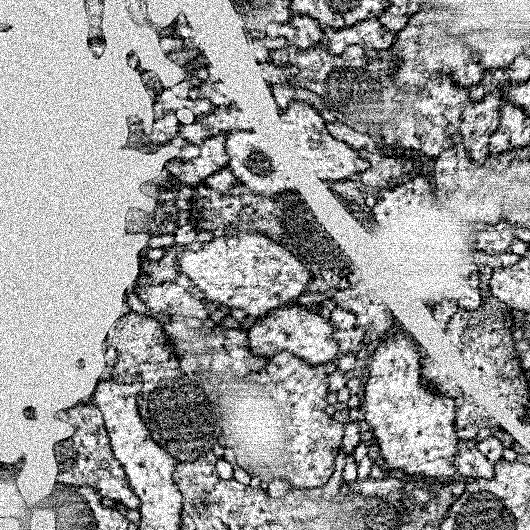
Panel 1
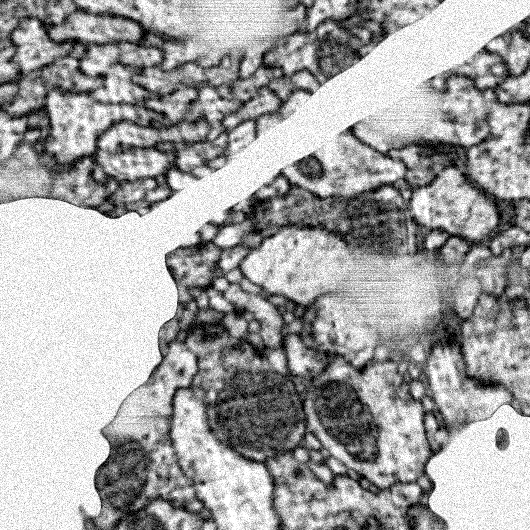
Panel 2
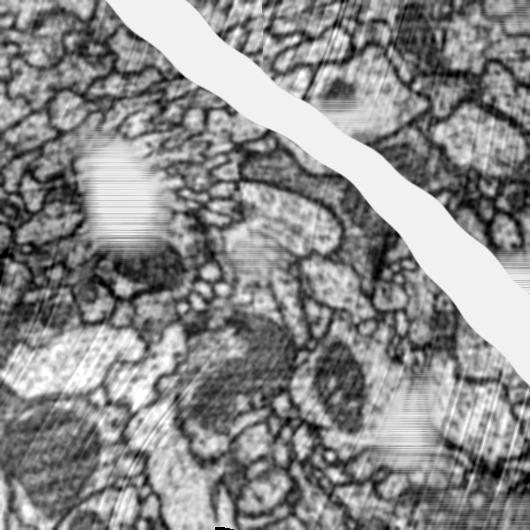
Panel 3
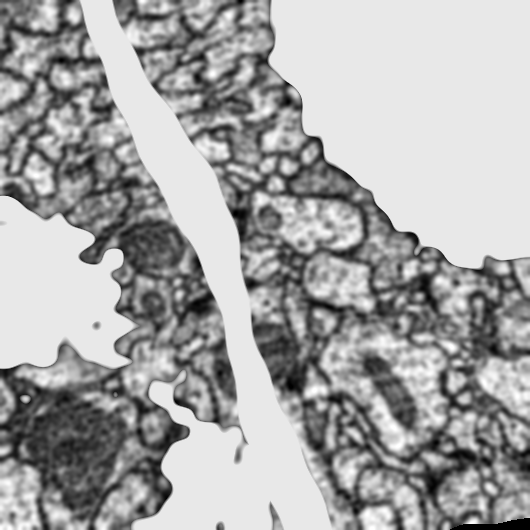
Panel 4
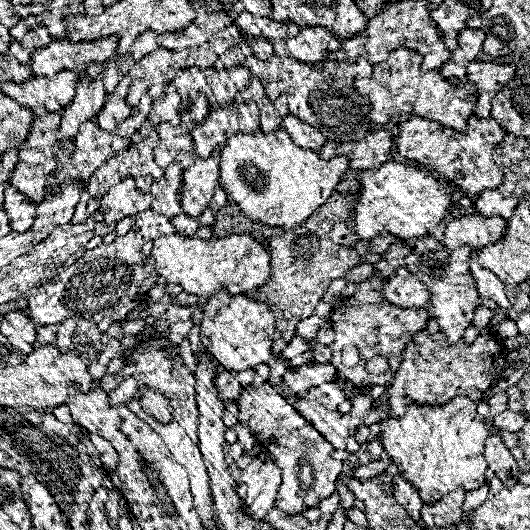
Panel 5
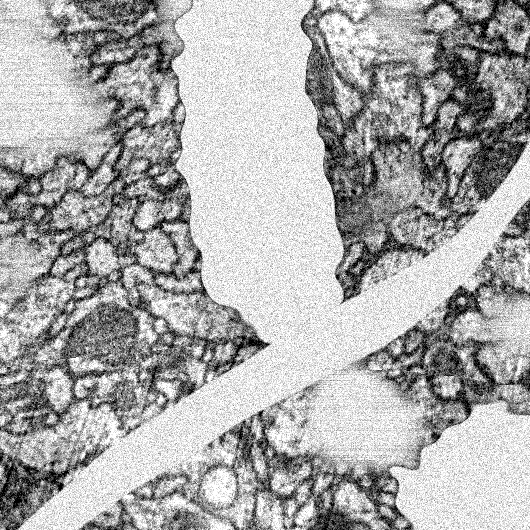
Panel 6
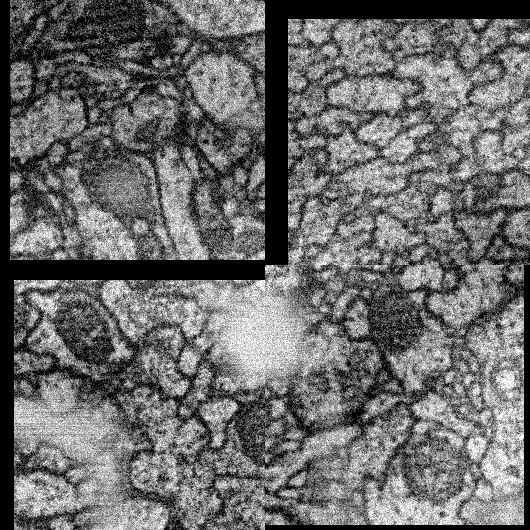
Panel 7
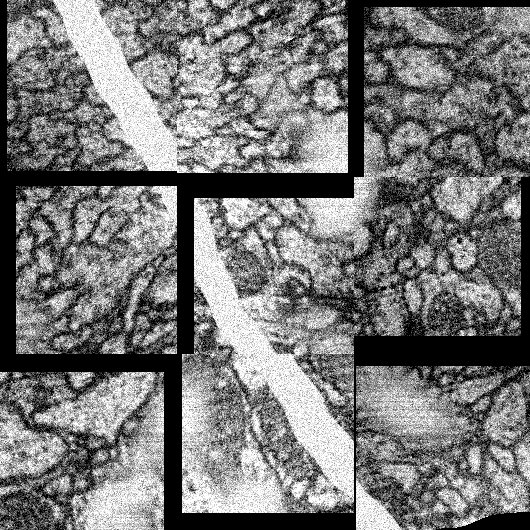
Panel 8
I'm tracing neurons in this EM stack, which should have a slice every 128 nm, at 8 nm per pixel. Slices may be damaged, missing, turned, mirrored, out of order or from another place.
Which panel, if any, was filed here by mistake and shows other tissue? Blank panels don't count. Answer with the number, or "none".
none

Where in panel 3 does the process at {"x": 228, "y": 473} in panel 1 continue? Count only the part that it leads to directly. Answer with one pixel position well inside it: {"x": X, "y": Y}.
{"x": 282, "y": 451}

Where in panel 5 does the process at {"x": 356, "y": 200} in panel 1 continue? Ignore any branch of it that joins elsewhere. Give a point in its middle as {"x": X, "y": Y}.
{"x": 295, "y": 288}

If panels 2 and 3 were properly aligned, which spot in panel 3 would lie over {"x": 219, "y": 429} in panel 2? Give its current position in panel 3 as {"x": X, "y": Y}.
{"x": 187, "y": 409}

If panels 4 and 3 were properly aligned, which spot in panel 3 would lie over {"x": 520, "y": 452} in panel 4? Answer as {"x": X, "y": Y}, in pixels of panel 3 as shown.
{"x": 463, "y": 507}

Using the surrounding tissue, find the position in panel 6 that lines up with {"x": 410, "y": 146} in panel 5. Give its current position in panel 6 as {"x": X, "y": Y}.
{"x": 399, "y": 228}

